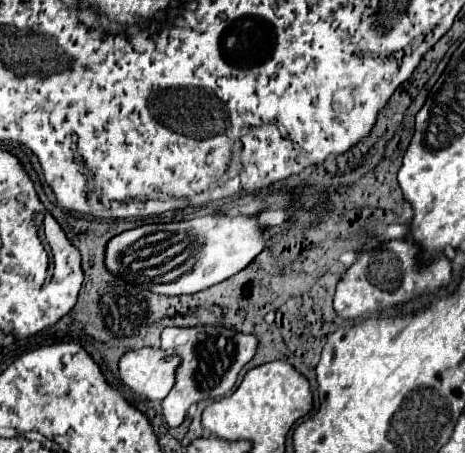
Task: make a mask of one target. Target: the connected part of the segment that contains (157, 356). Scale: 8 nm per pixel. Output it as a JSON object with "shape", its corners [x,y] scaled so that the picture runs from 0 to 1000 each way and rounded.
{"shape":[[[292,770],[258,792],[258,832],[292,872],[348,885],[378,845],[387,788],[348,770]]]}

